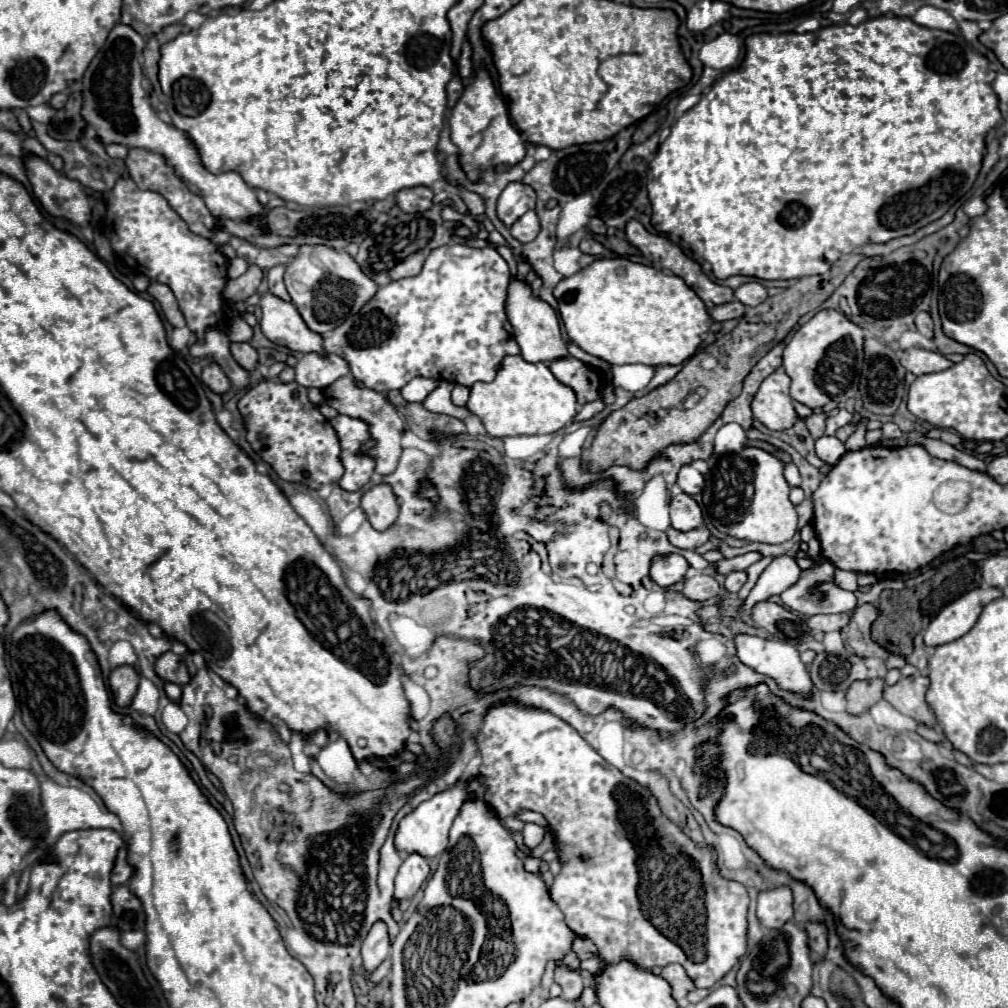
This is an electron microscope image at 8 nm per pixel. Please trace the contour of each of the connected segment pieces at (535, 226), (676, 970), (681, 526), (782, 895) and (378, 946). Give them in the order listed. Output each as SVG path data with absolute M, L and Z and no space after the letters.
M526 211L516 223L512 223L510 233L520 243L530 243L540 233L540 221L536 211Z
M672 963L672 965L662 967L660 977L664 977L664 979L670 983L670 987L672 987L672 997L674 997L674 999L682 999L682 997L686 997L686 995L694 989L694 983L688 979L684 967L680 967L680 965L674 965L674 963Z
M678 493L670 501L670 519L672 519L674 529L690 531L702 525L702 511L690 495Z
M790 887L764 889L758 895L758 919L766 927L776 929L792 919L792 891Z
M376 921L362 943L362 961L366 973L372 973L388 955L390 955L388 925L384 921Z

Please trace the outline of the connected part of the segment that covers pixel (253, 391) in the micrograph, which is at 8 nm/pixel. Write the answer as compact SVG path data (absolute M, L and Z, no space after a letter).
M260 381L258 385L252 385L246 389L244 397L238 401L238 411L242 415L242 421L246 425L246 441L252 445L252 449L278 473L280 479L288 483L302 483L308 485L308 489L320 489L328 483L338 483L344 475L344 467L340 463L340 441L332 425L324 419L318 407L310 403L306 395L306 387L300 387L296 381L292 383L280 383L280 381Z

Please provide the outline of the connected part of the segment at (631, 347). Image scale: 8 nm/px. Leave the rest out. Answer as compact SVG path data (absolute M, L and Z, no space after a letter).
M602 257L580 269L576 275L562 279L554 287L558 313L568 337L586 353L600 357L612 365L644 363L644 365L678 365L684 363L700 345L700 335L708 331L712 319L704 301L676 275L634 263L624 257Z

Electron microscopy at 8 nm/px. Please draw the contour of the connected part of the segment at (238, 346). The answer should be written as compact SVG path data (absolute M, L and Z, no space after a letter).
M230 343L230 351L232 351L232 357L238 361L238 365L244 367L246 371L252 371L254 367L258 367L258 353L250 343Z

